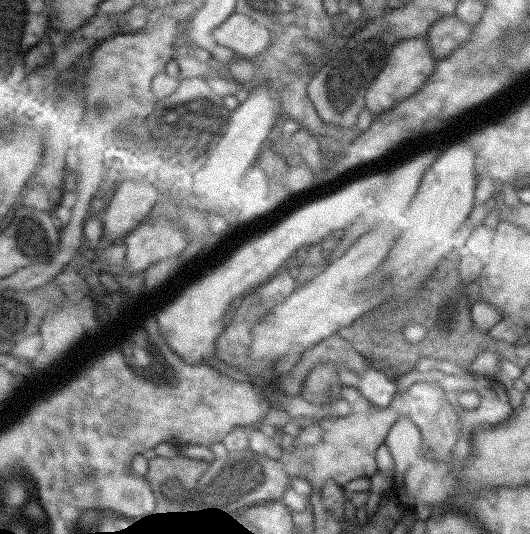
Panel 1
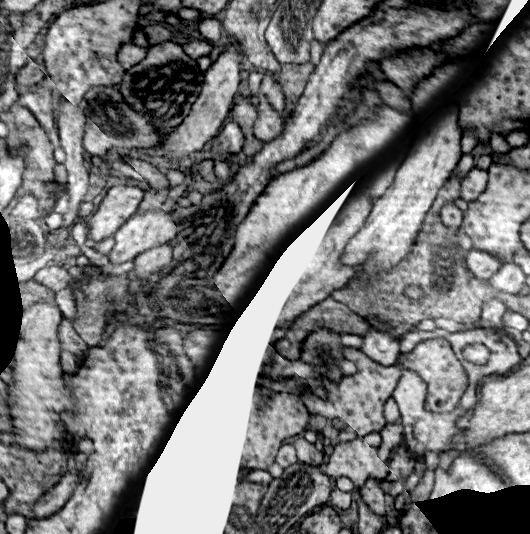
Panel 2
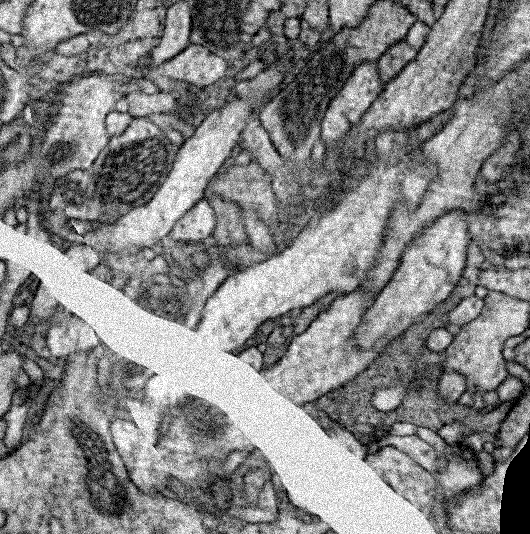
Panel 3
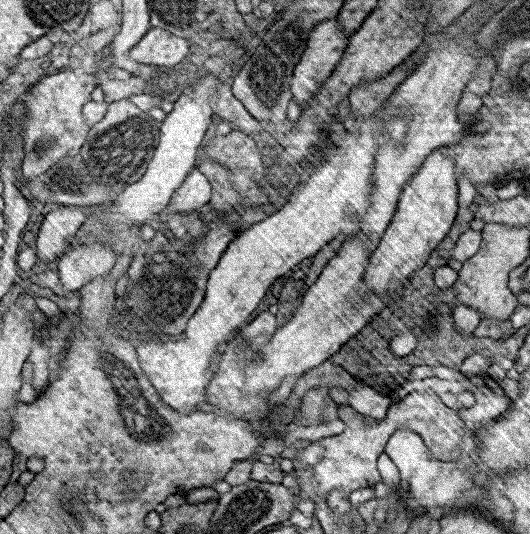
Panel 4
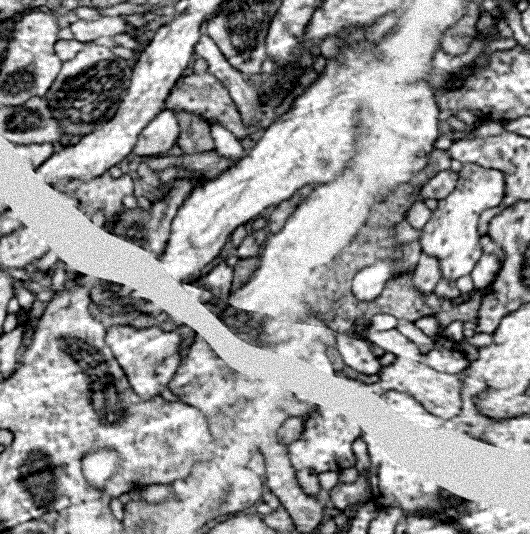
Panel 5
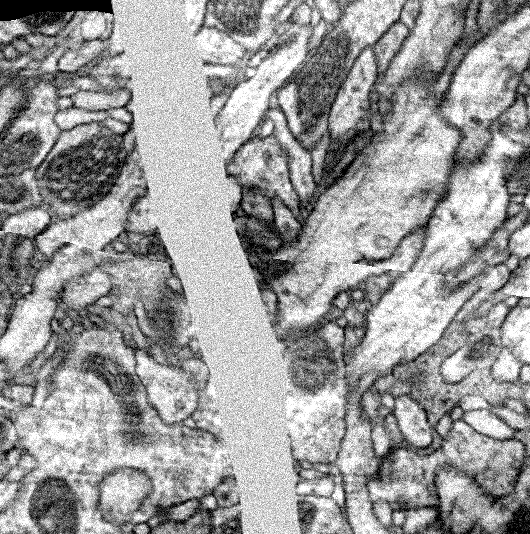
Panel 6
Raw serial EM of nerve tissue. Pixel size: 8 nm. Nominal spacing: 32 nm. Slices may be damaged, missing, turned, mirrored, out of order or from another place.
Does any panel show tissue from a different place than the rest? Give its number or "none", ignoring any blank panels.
none

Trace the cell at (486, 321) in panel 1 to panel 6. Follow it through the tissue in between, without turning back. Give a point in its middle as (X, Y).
(505, 372)

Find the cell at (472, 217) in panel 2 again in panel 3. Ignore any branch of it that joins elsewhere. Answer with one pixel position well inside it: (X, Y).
(476, 353)

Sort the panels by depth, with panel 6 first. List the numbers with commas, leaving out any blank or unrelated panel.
6, 5, 3, 4, 1, 2

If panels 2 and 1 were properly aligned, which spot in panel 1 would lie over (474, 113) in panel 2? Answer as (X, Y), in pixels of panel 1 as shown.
(489, 165)

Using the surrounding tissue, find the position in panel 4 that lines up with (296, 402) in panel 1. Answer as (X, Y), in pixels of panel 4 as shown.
(292, 428)

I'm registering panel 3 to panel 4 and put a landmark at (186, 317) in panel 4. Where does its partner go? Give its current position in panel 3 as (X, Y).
(145, 376)

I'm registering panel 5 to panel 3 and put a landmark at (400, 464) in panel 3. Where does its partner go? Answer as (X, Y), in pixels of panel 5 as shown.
(417, 371)

